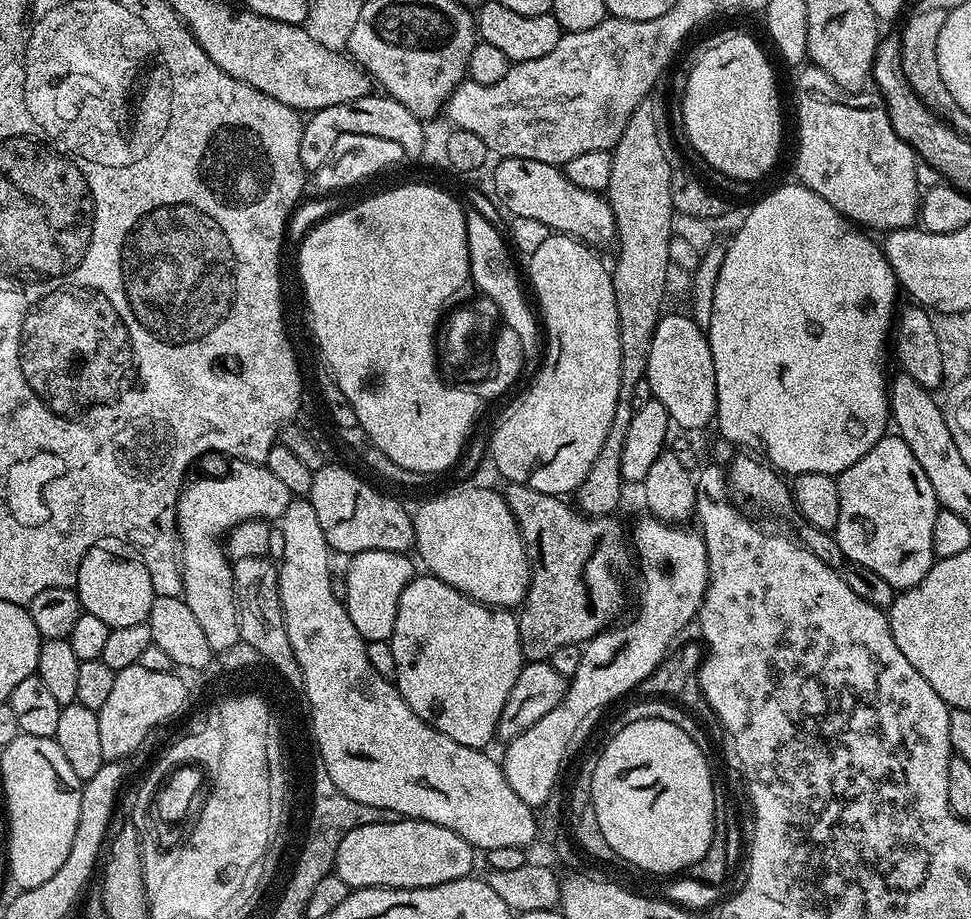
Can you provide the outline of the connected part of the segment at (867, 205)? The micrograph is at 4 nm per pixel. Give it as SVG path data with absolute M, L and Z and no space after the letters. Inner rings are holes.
M804 66L797 72L800 72L796 76L796 120L800 123L796 172L800 175L797 176L799 183L830 202L834 210L841 212L861 229L887 234L913 227L920 214L922 199L922 189L916 177L918 157L909 144L894 134L884 101L872 90L842 90L842 86L838 86L818 67Z

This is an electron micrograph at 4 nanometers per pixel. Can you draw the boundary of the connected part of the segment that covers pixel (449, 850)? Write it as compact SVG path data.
M397 818L394 822L378 822L358 826L338 842L334 874L346 882L349 890L357 888L425 888L438 886L442 882L462 880L469 875L472 868L474 849L467 844L454 830L446 830L446 826L438 826L425 820L409 820Z

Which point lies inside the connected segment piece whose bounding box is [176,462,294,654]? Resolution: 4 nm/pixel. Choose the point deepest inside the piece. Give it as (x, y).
(207, 508)

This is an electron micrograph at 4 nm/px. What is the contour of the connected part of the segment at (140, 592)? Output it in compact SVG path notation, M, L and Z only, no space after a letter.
M111 547L91 548L78 566L74 591L80 599L80 607L83 611L94 614L94 618L102 618L108 629L145 623L150 614L150 606L157 598L150 582L150 570L146 570L140 559L131 555L119 556L108 548Z

